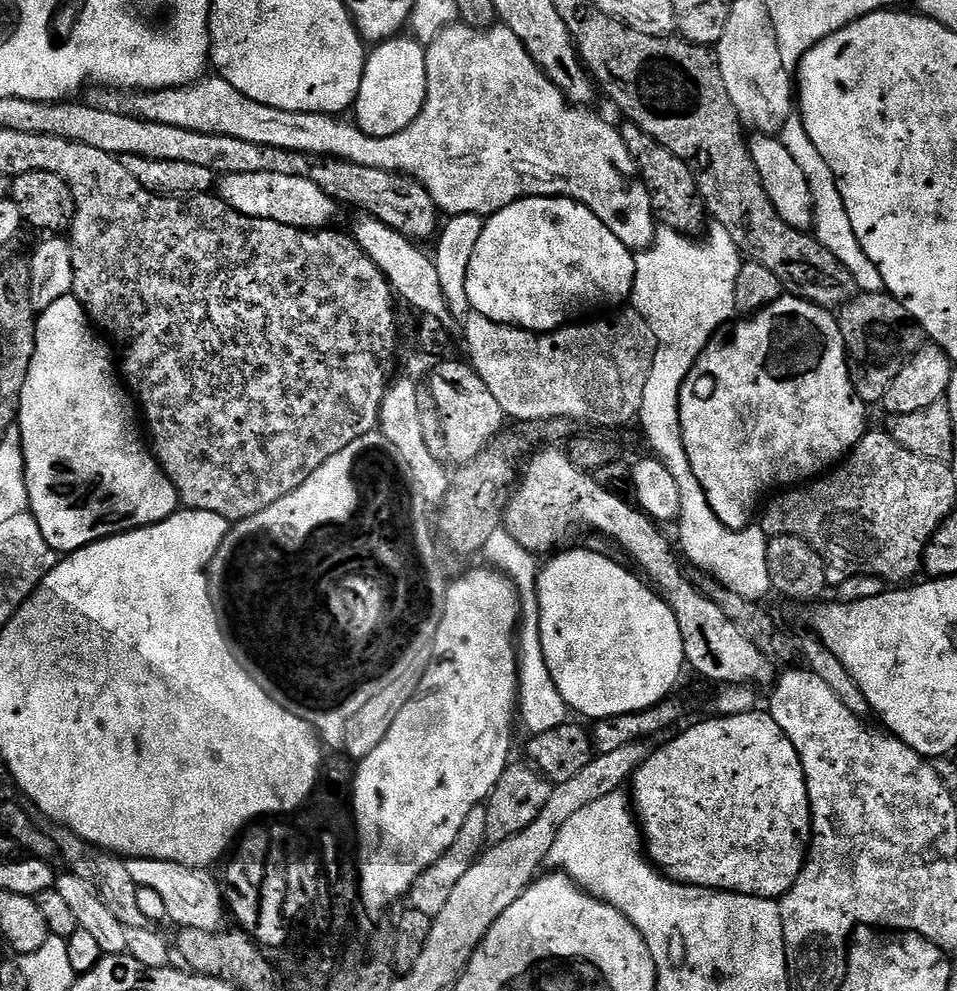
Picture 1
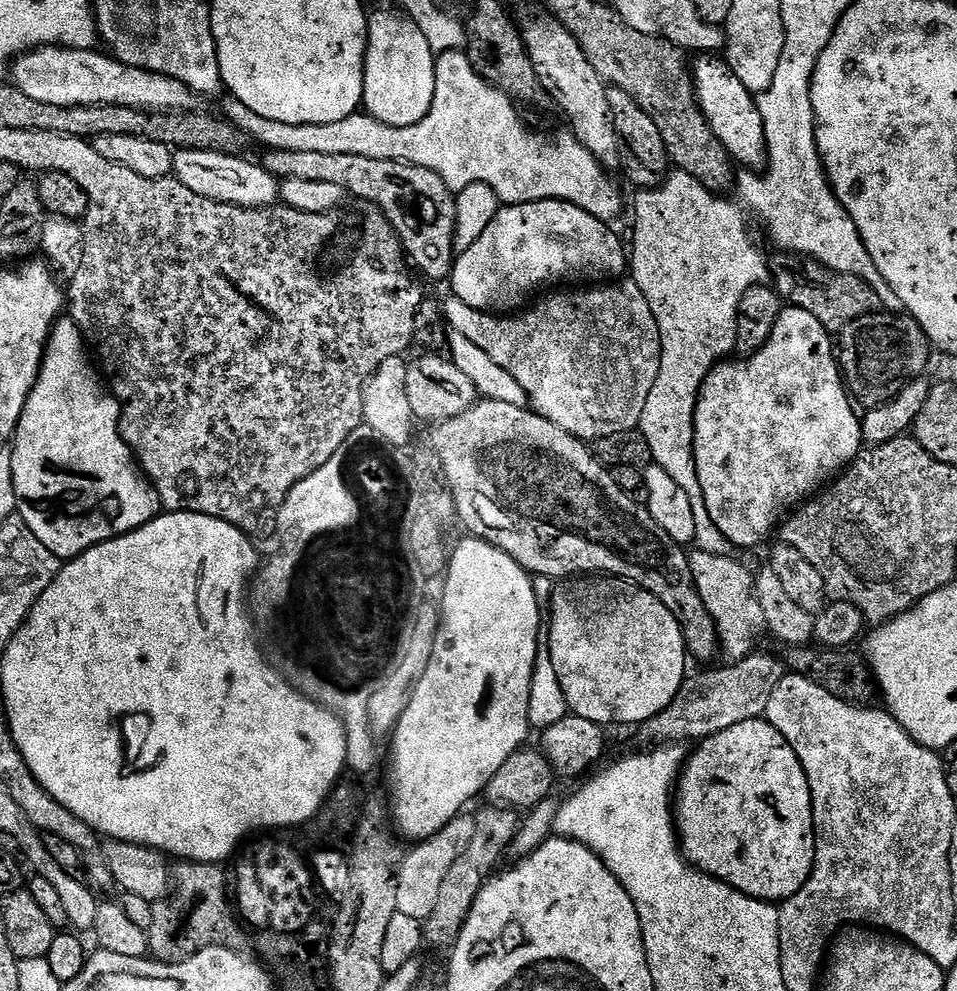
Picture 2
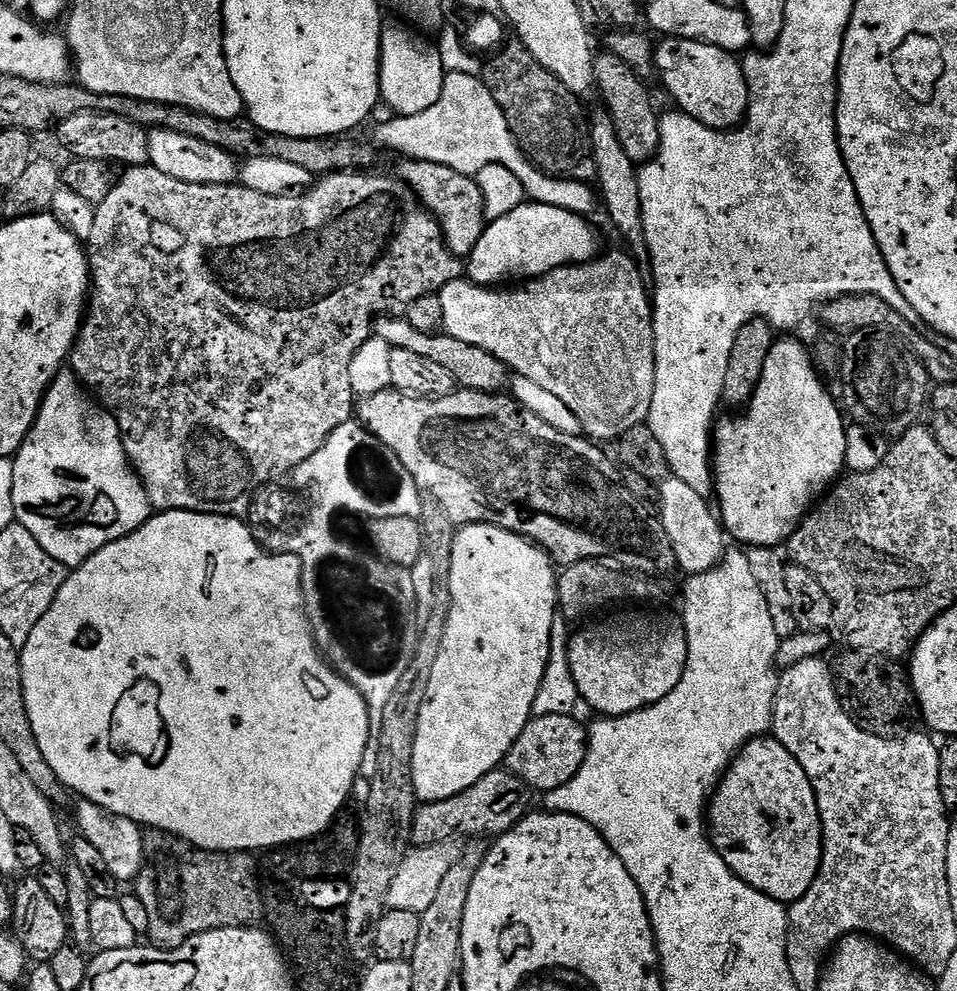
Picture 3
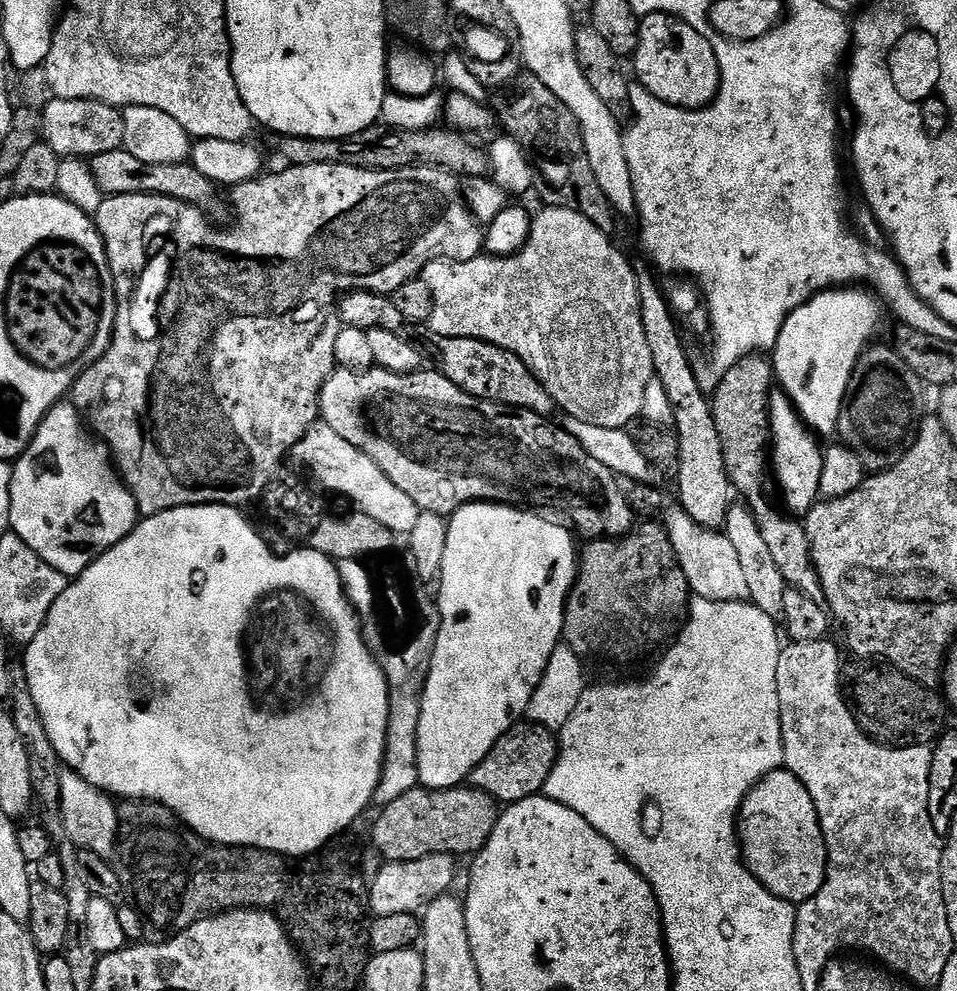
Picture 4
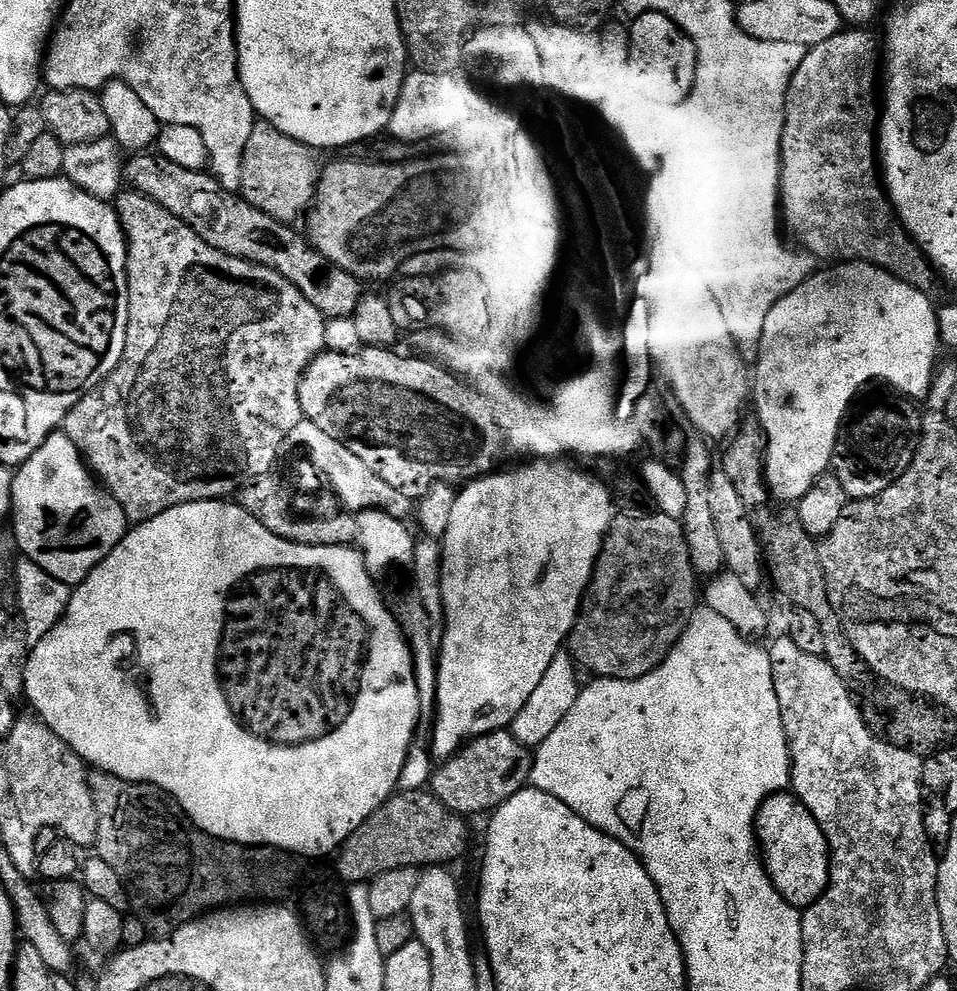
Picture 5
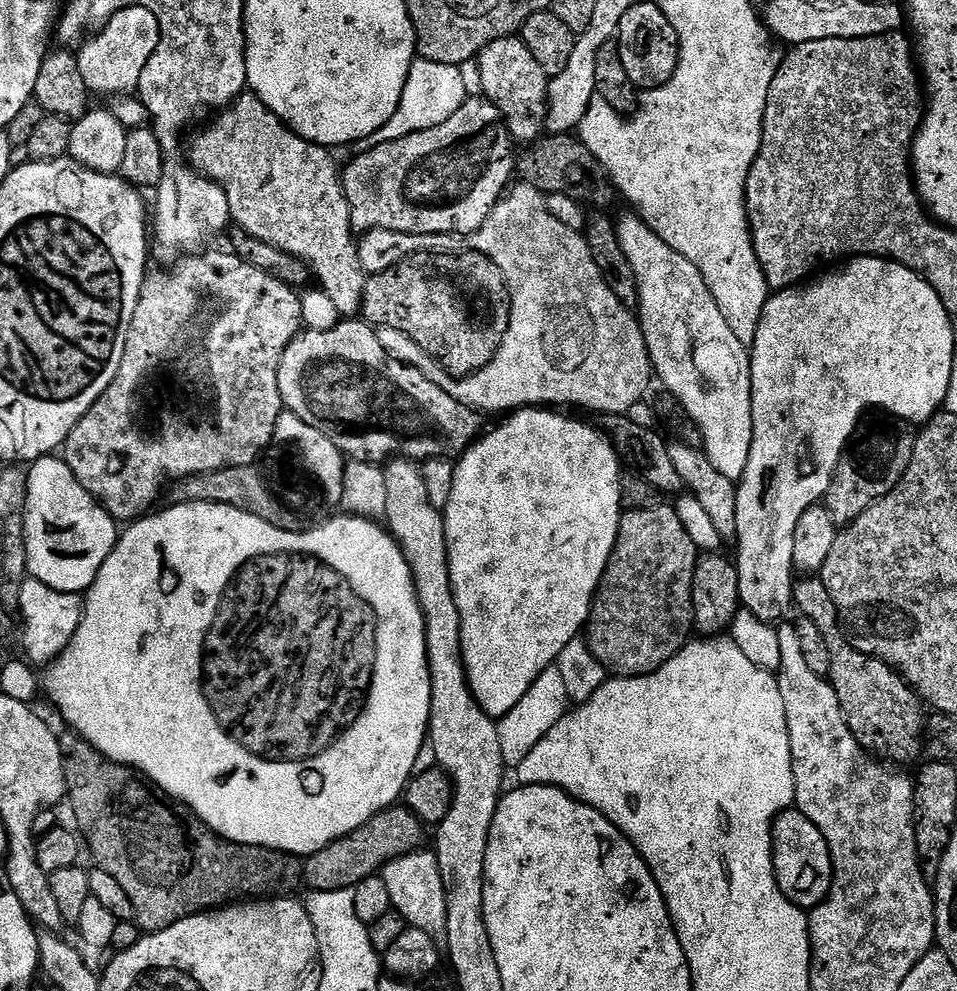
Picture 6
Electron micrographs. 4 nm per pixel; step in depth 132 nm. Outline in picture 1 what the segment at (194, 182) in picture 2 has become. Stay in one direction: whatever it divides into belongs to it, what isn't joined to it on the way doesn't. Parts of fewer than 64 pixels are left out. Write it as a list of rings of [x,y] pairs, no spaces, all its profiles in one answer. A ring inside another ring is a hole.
[[[230,174],[220,176],[218,195],[234,210],[254,218],[266,218],[286,226],[324,230],[329,227],[338,204],[305,176],[290,174]],[[220,188],[220,189],[219,189]]]

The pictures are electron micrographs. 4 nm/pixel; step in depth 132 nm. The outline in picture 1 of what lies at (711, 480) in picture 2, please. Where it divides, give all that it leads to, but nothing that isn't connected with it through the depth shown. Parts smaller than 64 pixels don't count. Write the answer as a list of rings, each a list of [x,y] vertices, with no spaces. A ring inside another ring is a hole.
[[[785,294],[751,318],[740,319],[721,328],[713,336],[712,341],[704,347],[700,357],[694,362],[690,372],[686,374],[680,391],[680,426],[682,442],[686,446],[686,458],[690,458],[694,478],[698,478],[698,482],[702,482],[702,490],[706,490],[710,510],[714,510],[714,514],[718,514],[718,522],[722,522],[730,530],[742,530],[753,523],[762,501],[773,491],[771,488],[775,484],[800,486],[811,481],[817,474],[827,473],[833,466],[841,463],[864,437],[866,431],[864,425],[866,405],[862,398],[858,398],[848,373],[848,354],[844,351],[840,321],[829,309],[820,308],[817,304],[811,304],[797,296]]]

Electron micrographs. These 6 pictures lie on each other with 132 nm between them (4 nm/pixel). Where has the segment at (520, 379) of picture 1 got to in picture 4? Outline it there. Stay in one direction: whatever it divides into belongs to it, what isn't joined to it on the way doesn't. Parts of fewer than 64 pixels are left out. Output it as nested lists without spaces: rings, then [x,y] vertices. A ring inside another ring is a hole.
[[[551,206],[543,209],[545,212],[535,213],[532,222],[532,233],[529,234],[527,242],[520,251],[514,253],[513,256],[494,256],[491,254],[481,254],[475,256],[473,260],[466,262],[458,262],[457,260],[432,260],[424,267],[422,279],[426,282],[426,286],[432,295],[432,313],[427,320],[427,327],[434,334],[439,336],[449,336],[450,338],[470,338],[473,336],[476,340],[485,340],[491,344],[497,344],[500,348],[510,350],[518,358],[522,358],[522,362],[526,362],[526,366],[538,378],[538,382],[542,382],[542,386],[550,394],[552,401],[556,403],[557,409],[562,413],[565,412],[565,417],[577,420],[578,422],[590,422],[590,426],[606,426],[607,428],[622,428],[627,429],[633,422],[639,421],[642,416],[643,404],[646,402],[647,387],[654,383],[654,362],[650,354],[650,345],[646,342],[646,330],[642,330],[642,310],[640,309],[640,295],[638,294],[638,282],[636,281],[636,268],[631,264],[618,249],[612,245],[613,237],[609,233],[598,230],[598,226],[594,226],[594,222],[590,222],[590,218],[582,218],[582,214],[578,214],[574,210],[566,210],[565,208],[553,208]]]

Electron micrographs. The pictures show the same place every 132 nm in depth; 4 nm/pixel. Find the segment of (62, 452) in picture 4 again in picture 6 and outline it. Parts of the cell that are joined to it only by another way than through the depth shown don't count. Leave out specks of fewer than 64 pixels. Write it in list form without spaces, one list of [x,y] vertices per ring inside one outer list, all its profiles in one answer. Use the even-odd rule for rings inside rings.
[[[59,455],[41,456],[27,469],[28,495],[24,510],[25,546],[28,551],[28,572],[59,592],[87,593],[102,570],[106,558],[118,539],[118,524],[95,496],[78,482],[70,466]]]

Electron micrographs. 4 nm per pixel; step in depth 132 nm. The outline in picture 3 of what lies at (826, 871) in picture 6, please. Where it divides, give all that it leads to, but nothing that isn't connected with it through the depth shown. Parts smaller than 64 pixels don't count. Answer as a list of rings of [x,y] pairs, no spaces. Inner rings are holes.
[[[757,738],[750,740],[732,757],[728,767],[724,769],[718,783],[715,785],[710,799],[707,801],[706,832],[712,841],[712,845],[716,847],[716,853],[726,862],[728,871],[733,872],[738,878],[742,878],[742,882],[746,882],[754,890],[766,894],[772,900],[776,900],[779,904],[785,906],[791,906],[796,900],[803,898],[806,894],[806,890],[810,890],[810,886],[814,882],[814,878],[820,869],[822,840],[818,835],[816,795],[812,789],[812,784],[806,778],[806,770],[802,770],[802,766],[798,766],[794,754],[790,754],[790,750],[786,750],[786,746],[782,746],[782,742],[778,742],[774,738]]]

